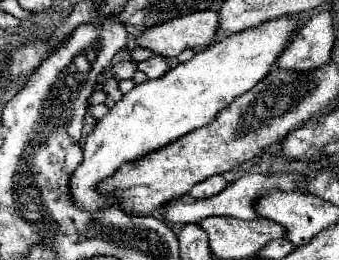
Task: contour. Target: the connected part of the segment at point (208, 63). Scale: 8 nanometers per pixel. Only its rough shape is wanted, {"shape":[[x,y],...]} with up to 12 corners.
{"shape":[[279,16],[133,86],[83,146],[71,196],[207,126],[301,28]]}

